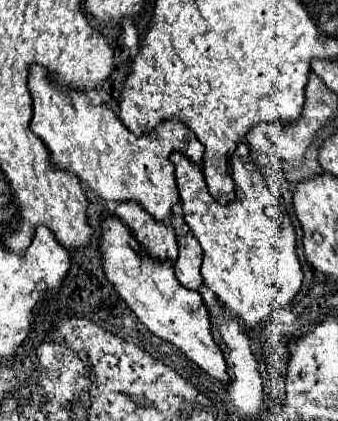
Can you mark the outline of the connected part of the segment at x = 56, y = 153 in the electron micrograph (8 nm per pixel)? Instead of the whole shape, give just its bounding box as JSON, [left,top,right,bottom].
[28,66,204,222]

